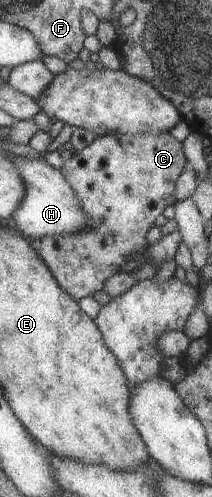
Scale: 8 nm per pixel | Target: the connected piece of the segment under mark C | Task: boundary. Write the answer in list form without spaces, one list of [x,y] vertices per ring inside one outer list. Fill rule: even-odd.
[[[171,132],[154,134],[120,134],[106,133],[97,137],[94,144],[81,151],[74,151],[72,157],[63,162],[62,174],[73,185],[74,192],[82,201],[86,214],[90,218],[90,228],[78,234],[62,234],[62,236],[44,236],[36,245],[49,265],[62,288],[66,289],[75,299],[94,296],[106,290],[106,282],[122,273],[120,268],[126,264],[130,254],[143,254],[148,246],[148,231],[154,222],[170,205],[178,201],[178,179],[190,165],[185,154],[185,145]]]

